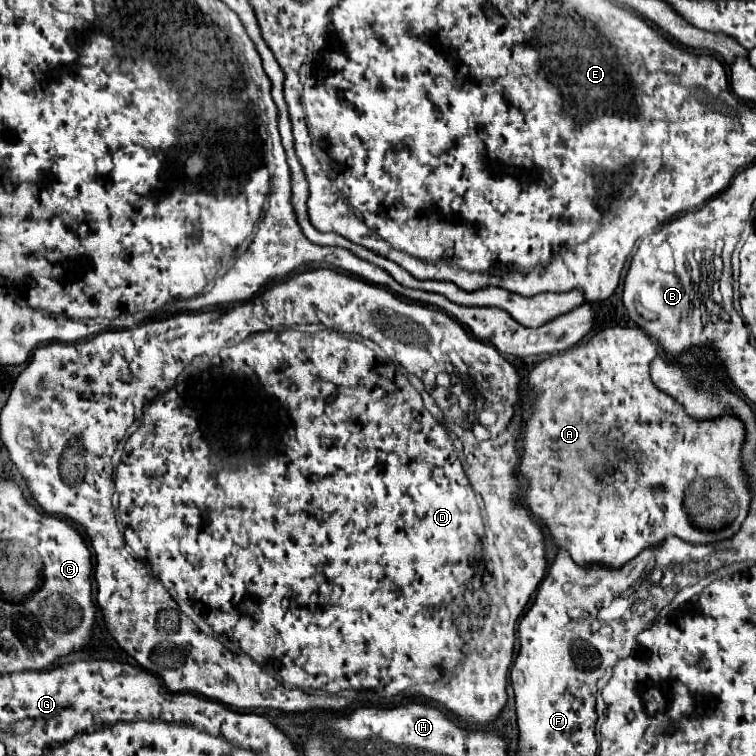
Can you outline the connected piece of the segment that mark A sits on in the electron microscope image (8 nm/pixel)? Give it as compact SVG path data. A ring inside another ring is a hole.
M611 327L611 329L599 331L591 341L587 341L579 347L573 347L565 353L543 359L541 363L537 363L531 369L531 373L527 377L531 397L535 401L529 403L531 415L527 417L523 431L521 431L523 453L518 471L519 475L527 480L527 489L522 493L520 503L525 505L547 527L549 537L551 537L553 545L557 547L557 551L571 553L571 557L577 559L575 563L579 563L581 567L587 567L587 565L605 565L611 569L623 567L635 555L639 555L639 551L655 549L671 535L679 537L691 545L707 545L707 543L725 541L725 539L731 539L741 529L741 525L749 513L751 499L753 499L753 487L751 487L751 477L743 469L743 455L741 455L743 439L745 439L745 423L733 413L719 415L717 419L693 419L685 411L685 407L681 407L671 395L659 391L653 385L653 381L649 377L649 365L657 357L657 353L659 353L657 341L651 339L647 333L643 333L639 327ZM537 381L549 381L549 385L537 383ZM527 493L535 495L535 499L527 499L525 497ZM533 505L537 505L537 513L531 509Z

